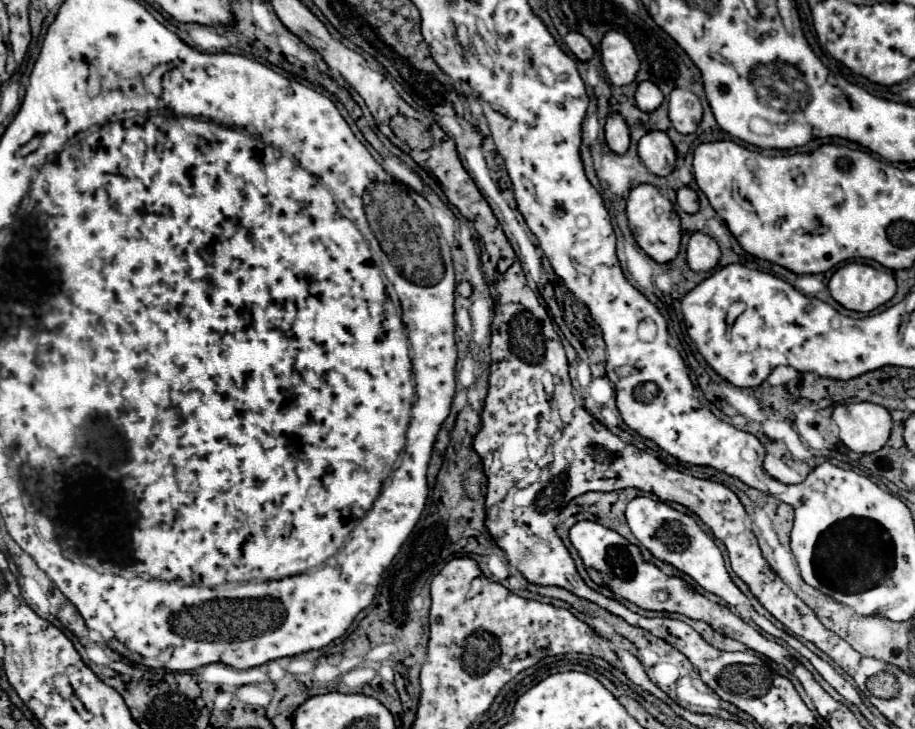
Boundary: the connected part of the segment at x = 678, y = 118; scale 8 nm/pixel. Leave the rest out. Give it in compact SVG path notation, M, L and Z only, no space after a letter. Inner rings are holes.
M674 88L668 98L668 114L672 126L680 134L690 134L698 128L702 120L702 104L696 94L684 88Z

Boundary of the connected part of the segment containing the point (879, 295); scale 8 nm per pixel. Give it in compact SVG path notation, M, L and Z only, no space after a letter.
M850 262L832 274L828 288L830 296L844 308L872 312L896 294L896 280L890 272Z

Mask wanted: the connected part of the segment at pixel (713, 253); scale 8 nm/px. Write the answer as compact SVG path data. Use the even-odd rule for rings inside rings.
M696 232L696 234L690 236L686 254L688 254L686 256L688 266L694 272L712 270L720 260L720 248L718 248L716 240L712 236L708 236L708 234L702 234L702 232Z

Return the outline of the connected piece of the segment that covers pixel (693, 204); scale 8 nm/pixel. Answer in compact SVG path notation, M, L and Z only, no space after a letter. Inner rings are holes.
M680 188L678 190L678 206L688 214L698 212L698 196L696 196L696 192L692 188Z

